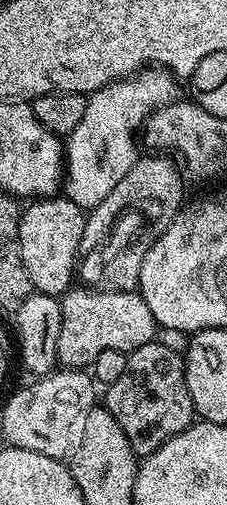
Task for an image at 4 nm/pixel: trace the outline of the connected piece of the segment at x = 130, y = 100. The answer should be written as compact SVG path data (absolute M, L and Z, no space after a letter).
M142 69L137 72L136 75L130 75L124 81L118 81L116 83L109 83L105 87L101 87L95 92L92 92L88 96L89 104L87 105L87 113L83 113L83 121L79 121L78 127L67 136L63 143L63 150L65 153L65 170L63 172L63 191L64 194L71 201L75 201L81 207L86 209L95 208L109 193L111 189L118 185L119 181L126 176L127 171L131 169L132 165L139 158L139 151L137 151L137 143L133 138L138 138L139 132L144 128L145 120L148 119L152 111L158 111L160 107L166 107L168 103L178 102L179 95L177 95L177 83L178 80L174 76L170 75L168 71L164 69Z

